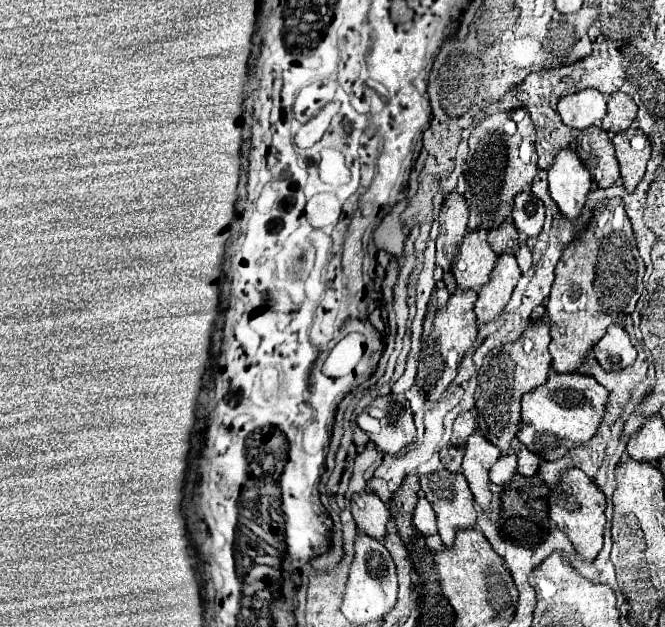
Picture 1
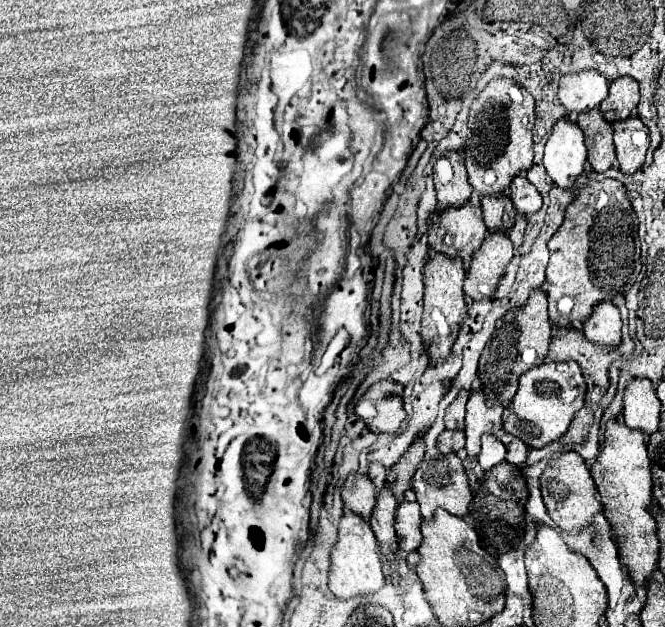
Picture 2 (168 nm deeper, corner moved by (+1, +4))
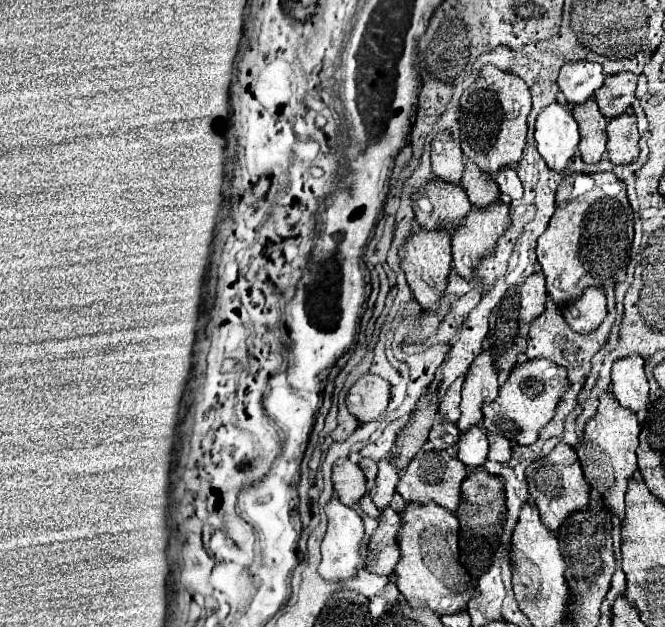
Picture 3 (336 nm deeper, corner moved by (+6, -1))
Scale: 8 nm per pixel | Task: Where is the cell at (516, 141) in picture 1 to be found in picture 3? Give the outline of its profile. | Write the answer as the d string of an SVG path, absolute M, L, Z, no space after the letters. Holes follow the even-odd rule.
M484 66L478 80L464 90L460 98L460 140L468 162L474 162L482 172L496 176L506 166L516 166L522 160L526 146L526 118L530 114L530 90L526 82L514 74L494 66Z

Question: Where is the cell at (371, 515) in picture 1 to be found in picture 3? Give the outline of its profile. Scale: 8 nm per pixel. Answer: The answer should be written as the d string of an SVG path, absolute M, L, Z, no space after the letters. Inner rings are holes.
M342 458L334 464L332 482L336 496L346 506L356 506L360 498L366 494L366 478L358 464L352 464L348 458Z

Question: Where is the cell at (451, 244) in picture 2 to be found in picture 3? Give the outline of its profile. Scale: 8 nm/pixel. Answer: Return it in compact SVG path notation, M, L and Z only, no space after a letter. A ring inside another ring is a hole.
M432 178L424 194L432 202L432 214L422 224L426 228L438 230L440 226L448 226L448 230L454 230L454 226L460 226L468 212L472 212L466 192L454 188L454 184L442 184L442 180Z

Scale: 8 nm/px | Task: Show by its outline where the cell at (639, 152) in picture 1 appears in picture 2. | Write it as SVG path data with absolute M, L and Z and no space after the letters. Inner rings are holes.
M637 115L625 121L615 121L613 129L615 129L615 153L619 169L621 173L631 175L643 167L645 151L649 147L649 129Z

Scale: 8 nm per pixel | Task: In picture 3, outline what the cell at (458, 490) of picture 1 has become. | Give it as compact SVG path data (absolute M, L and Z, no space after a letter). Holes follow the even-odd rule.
M446 450L438 452L418 452L418 456L414 456L414 460L408 464L406 470L402 470L402 478L396 486L396 490L402 494L402 498L406 502L414 502L414 504L426 504L426 502L436 502L442 508L446 508L448 512L454 512L460 504L460 484L466 478L466 466L452 458Z

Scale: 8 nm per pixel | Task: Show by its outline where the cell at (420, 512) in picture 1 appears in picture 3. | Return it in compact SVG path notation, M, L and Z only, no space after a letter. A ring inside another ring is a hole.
M392 508L382 510L380 524L370 538L370 558L366 568L376 574L390 574L400 560L400 548L396 536L402 528L402 516Z

